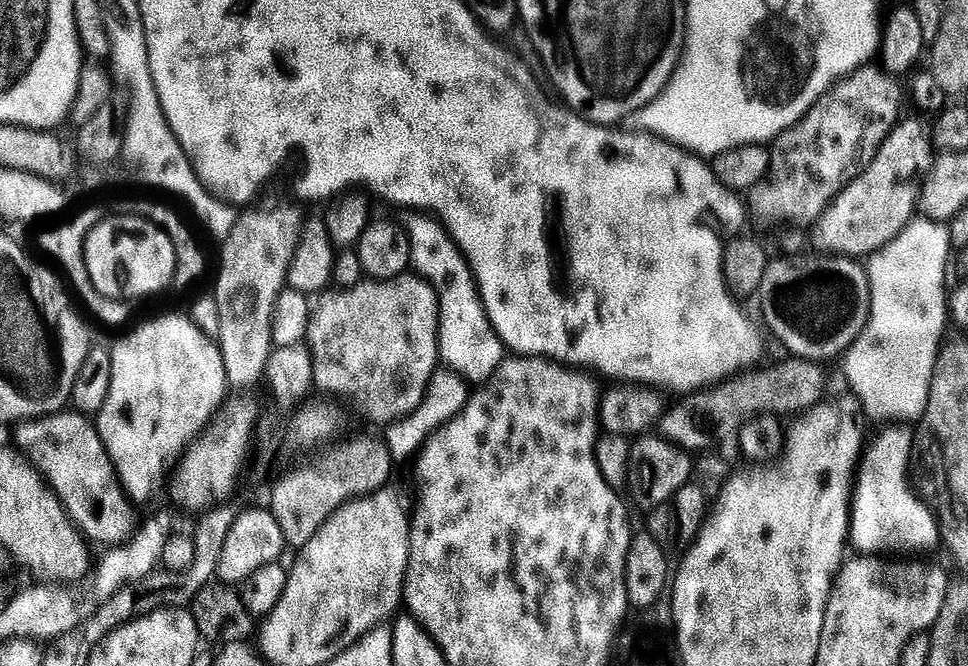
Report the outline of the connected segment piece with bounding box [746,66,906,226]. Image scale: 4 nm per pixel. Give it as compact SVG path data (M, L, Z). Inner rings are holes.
M865 66L844 77L835 84L811 110L794 125L771 141L770 170L758 186L754 186L746 196L746 207L753 217L764 224L784 224L780 226L815 225L836 201L836 195L850 182L857 180L870 166L884 139L892 133L901 119L900 103L906 100L906 92L900 89L901 81L884 71L883 67Z

